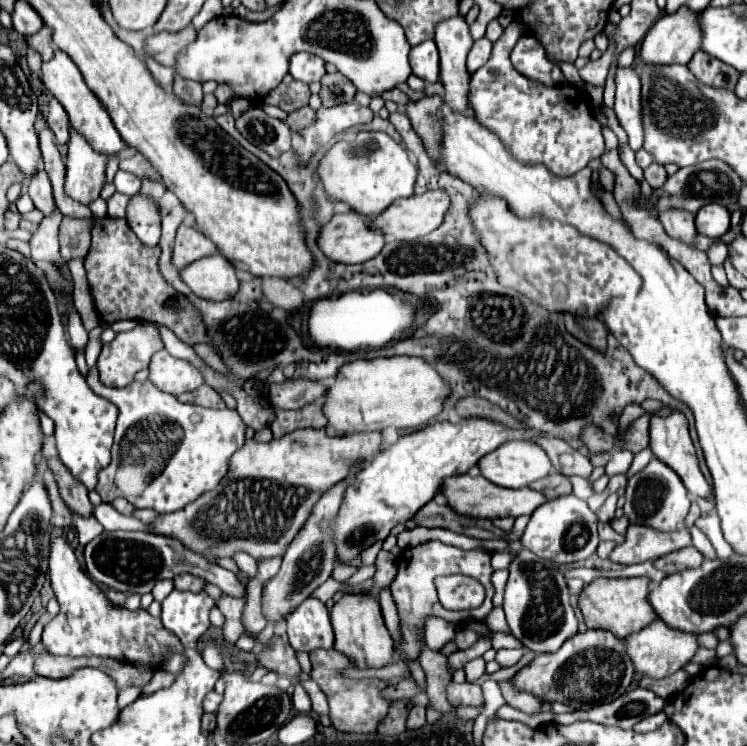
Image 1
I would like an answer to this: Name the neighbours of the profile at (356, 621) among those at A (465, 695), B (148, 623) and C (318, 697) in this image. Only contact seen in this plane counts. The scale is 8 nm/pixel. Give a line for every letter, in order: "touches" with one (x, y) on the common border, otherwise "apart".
A: apart
B: apart
C: apart

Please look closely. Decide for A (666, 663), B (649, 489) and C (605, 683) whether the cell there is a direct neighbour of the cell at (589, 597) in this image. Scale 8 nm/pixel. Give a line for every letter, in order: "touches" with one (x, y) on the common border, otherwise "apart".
A: touches (641, 629)
B: apart
C: touches (606, 630)

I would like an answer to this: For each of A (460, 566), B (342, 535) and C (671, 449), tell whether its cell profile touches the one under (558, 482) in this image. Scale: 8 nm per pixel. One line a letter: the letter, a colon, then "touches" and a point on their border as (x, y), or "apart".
A: apart
B: touches (562, 474)
C: apart

